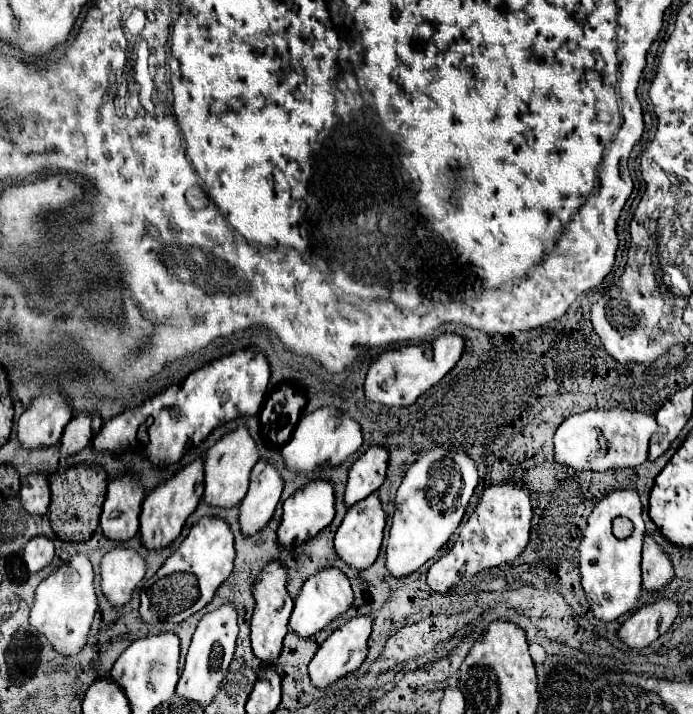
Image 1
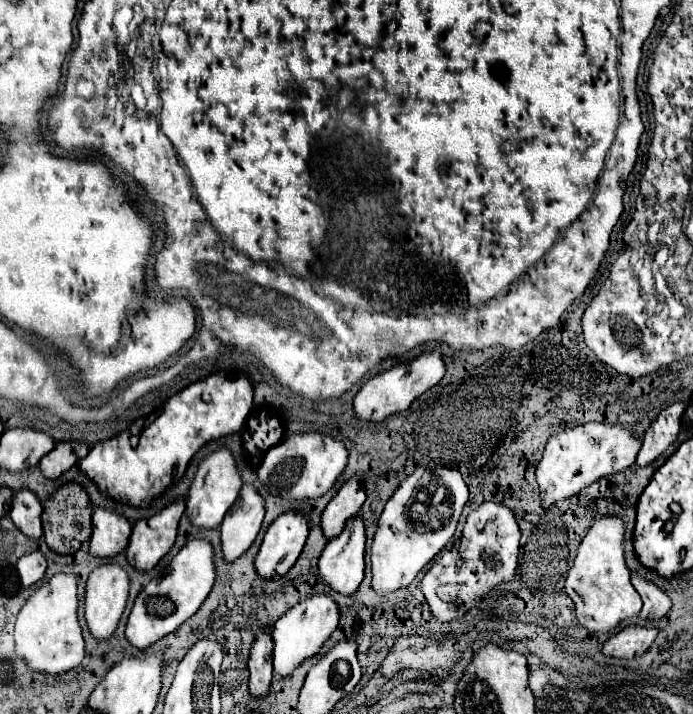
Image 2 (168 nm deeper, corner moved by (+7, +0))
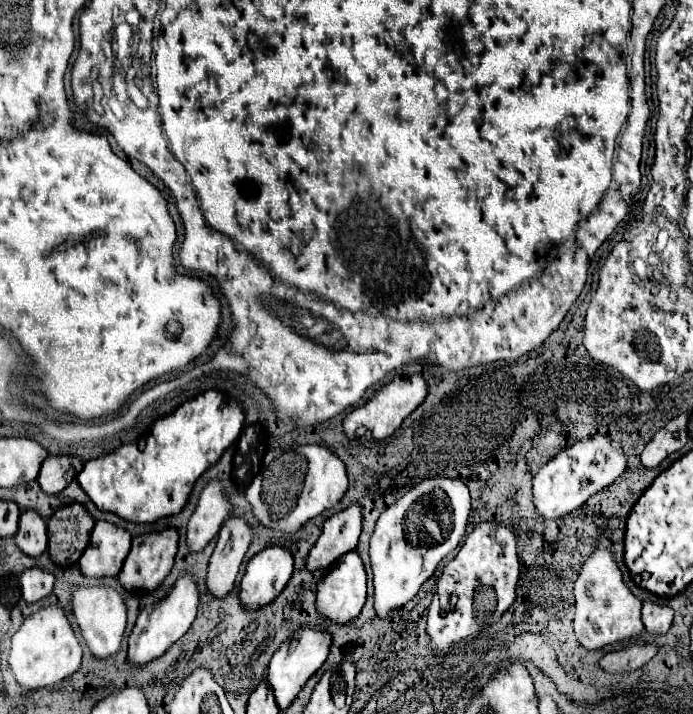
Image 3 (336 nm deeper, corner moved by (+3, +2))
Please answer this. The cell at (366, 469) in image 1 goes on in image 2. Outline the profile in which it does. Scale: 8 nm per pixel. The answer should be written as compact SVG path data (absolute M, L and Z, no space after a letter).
M351 477L321 515L321 531L325 539L335 539L345 529L345 523L359 513L363 503L365 489L361 487L361 481L357 477Z

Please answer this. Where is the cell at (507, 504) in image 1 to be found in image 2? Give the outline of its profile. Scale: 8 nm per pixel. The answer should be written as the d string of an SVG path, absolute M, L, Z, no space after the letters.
M485 501L473 509L465 521L463 535L453 549L437 557L421 581L421 591L429 603L431 615L441 623L455 621L473 609L499 583L507 583L515 575L519 555L519 525L513 513L499 503Z

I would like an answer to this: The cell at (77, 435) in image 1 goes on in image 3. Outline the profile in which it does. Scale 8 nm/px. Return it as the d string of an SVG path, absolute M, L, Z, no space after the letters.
M49 455L39 471L39 485L45 493L55 495L65 489L75 477L79 469L75 467L75 457L71 455Z

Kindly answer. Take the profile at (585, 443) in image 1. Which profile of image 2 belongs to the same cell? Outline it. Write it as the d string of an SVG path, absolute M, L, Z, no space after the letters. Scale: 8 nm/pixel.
M585 423L553 435L547 441L541 463L535 469L543 507L549 509L559 501L577 495L581 489L599 481L601 477L631 467L635 463L639 447L641 441L635 439L627 429L609 423Z

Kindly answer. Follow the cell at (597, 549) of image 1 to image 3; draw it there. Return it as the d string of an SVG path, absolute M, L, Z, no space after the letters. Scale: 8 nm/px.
M597 545L597 549L583 563L575 581L575 635L585 649L601 649L617 641L635 637L643 631L641 601L631 593L623 581L623 573L609 547Z

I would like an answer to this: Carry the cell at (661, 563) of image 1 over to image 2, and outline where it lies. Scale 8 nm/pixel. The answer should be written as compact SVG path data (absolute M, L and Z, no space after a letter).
M633 575L631 583L643 599L643 609L639 613L641 619L655 619L657 621L657 619L663 619L669 613L671 599L663 591L659 591L659 587L643 581L639 575Z

